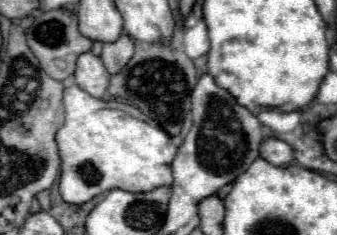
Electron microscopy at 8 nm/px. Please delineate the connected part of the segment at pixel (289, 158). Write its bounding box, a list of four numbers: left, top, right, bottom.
[260,138,294,166]

